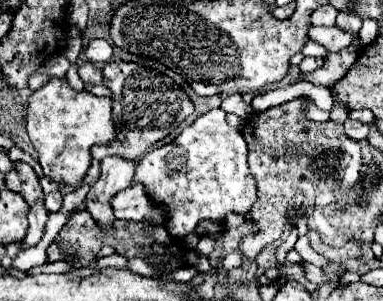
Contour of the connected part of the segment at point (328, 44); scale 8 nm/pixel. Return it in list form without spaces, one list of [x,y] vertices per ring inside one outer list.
[[[311,26],[309,28],[309,40],[325,46],[331,52],[339,52],[345,46],[351,44],[351,34],[331,26],[331,28],[323,28],[323,26]]]

